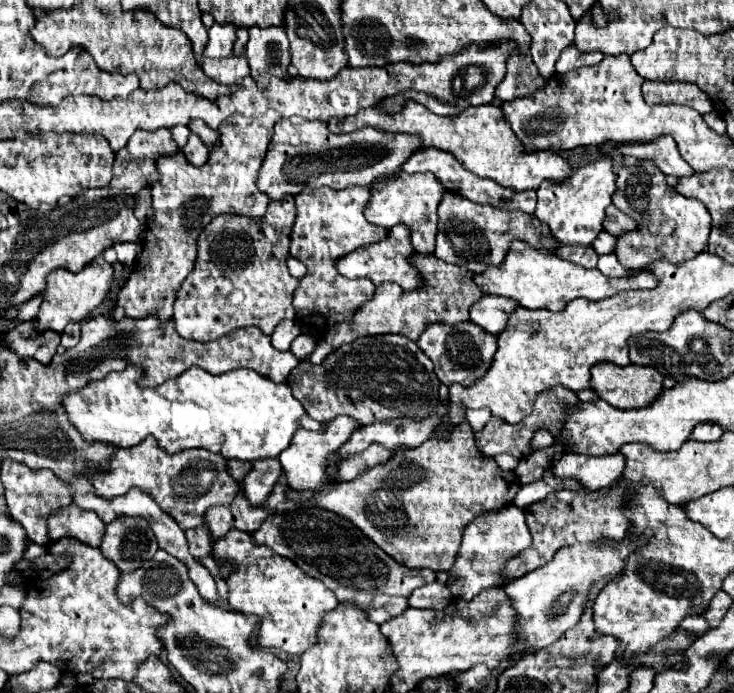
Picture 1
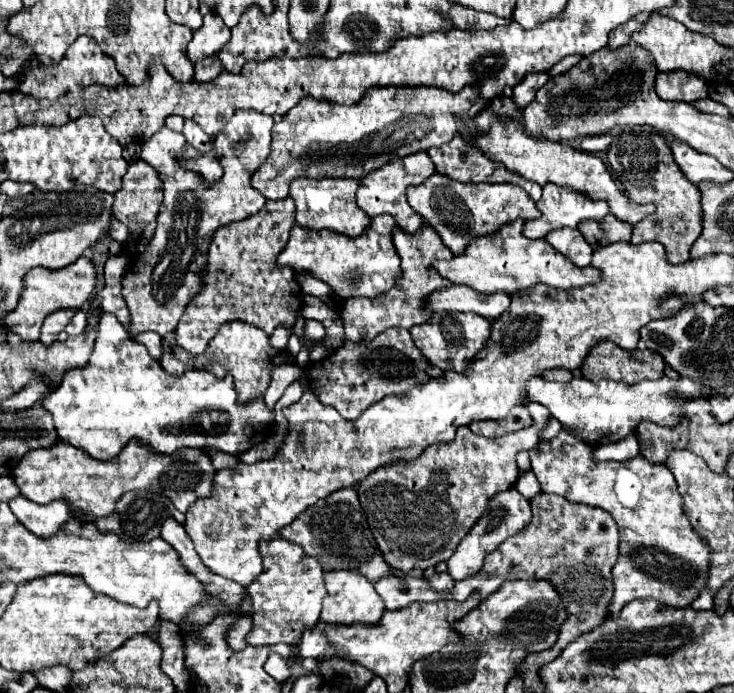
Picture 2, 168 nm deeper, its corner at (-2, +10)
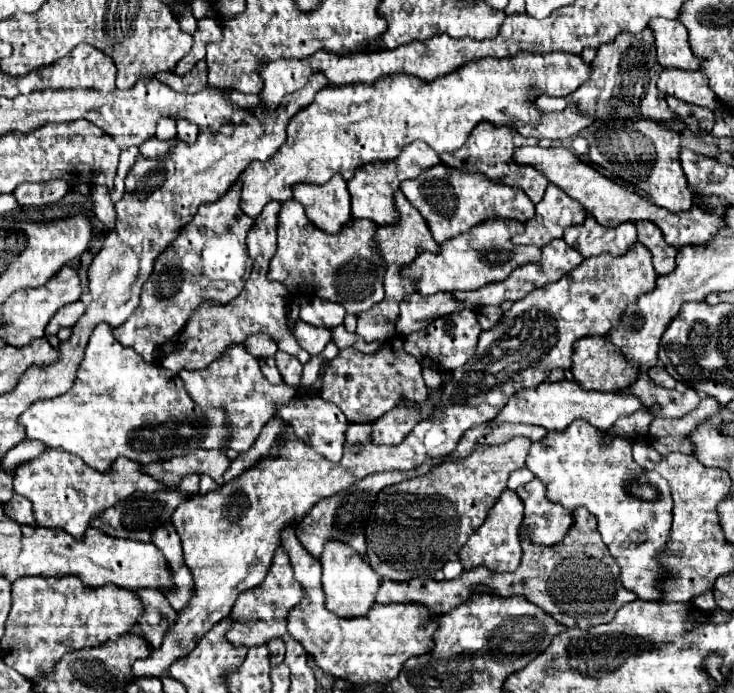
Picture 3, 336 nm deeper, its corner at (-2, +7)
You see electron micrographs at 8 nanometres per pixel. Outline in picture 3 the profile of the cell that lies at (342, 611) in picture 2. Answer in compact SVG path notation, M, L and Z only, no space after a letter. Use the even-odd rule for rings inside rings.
M329 541L325 545L321 567L323 567L323 591L327 609L347 619L367 615L371 605L375 603L375 593L381 585L381 575L377 575L349 545L341 541Z

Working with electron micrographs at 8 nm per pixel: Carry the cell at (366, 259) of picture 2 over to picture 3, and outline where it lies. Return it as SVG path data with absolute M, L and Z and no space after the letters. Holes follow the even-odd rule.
M285 201L279 213L279 237L277 237L277 253L271 259L267 277L271 281L281 281L291 295L295 297L321 297L327 301L341 303L347 313L361 313L383 301L383 275L385 275L385 259L379 253L379 245L375 243L377 225L367 219L353 219L343 227L337 235L327 235L317 229L305 215L303 205L297 201Z

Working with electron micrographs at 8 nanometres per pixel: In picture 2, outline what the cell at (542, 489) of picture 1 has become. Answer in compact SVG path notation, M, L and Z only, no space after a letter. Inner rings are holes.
M561 428L561 432L551 440L541 440L533 450L529 450L533 472L541 484L543 492L559 494L571 502L581 502L587 506L603 508L613 516L619 526L619 560L613 566L613 584L615 596L609 606L609 614L619 614L619 608L631 600L653 598L665 606L685 608L689 606L699 592L705 588L709 572L709 546L691 530L687 518L683 518L681 494L677 492L673 474L663 464L653 464L643 456L635 456L627 462L597 462L593 458L593 446L579 438L579 434Z

